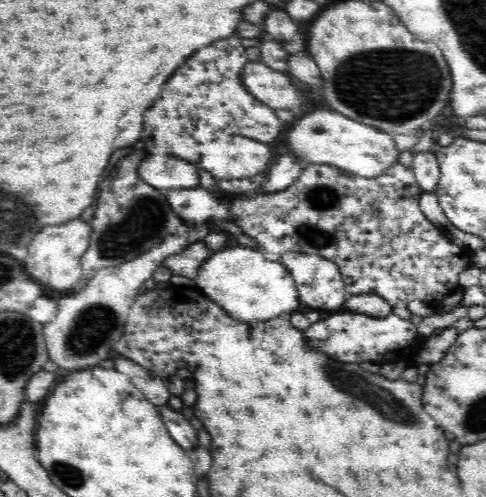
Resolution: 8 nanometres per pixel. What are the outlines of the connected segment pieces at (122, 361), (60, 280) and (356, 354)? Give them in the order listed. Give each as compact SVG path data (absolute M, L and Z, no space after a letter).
M113 355L114 368L132 378L133 383L140 388L142 394L156 406L168 404L171 393L168 391L168 382L154 373L132 362L129 358Z
M80 217L58 227L45 227L26 245L28 254L22 261L25 273L50 290L72 290L83 278L81 258L89 247L91 228Z
M343 309L338 314L332 312L332 316L325 320L312 323L312 326L304 330L304 336L314 350L326 356L334 356L340 362L358 365L361 362L371 362L382 366L395 361L407 364L410 362L426 342L417 335L416 328L417 326L410 319L400 318L394 313L384 318L374 318Z

